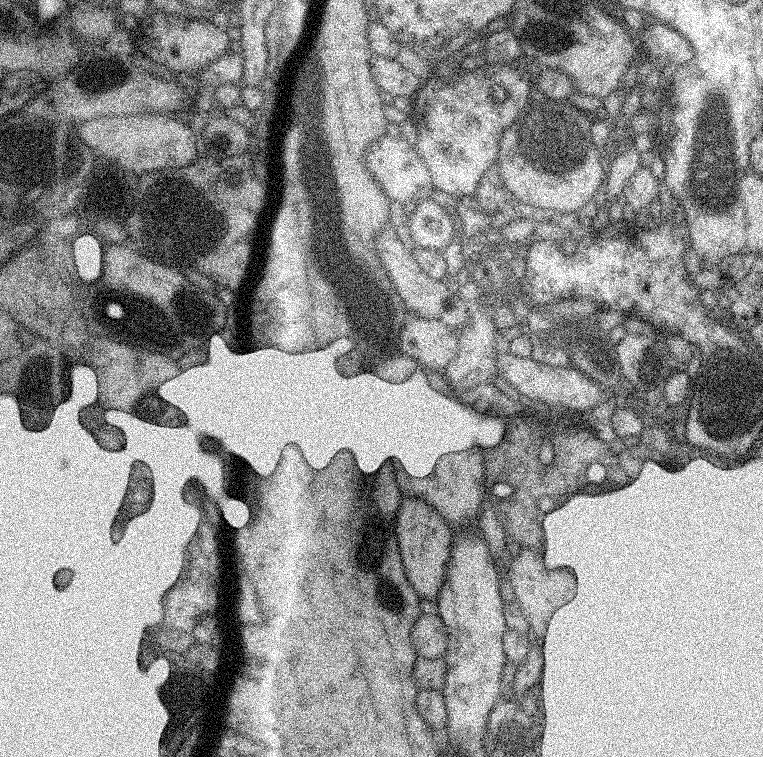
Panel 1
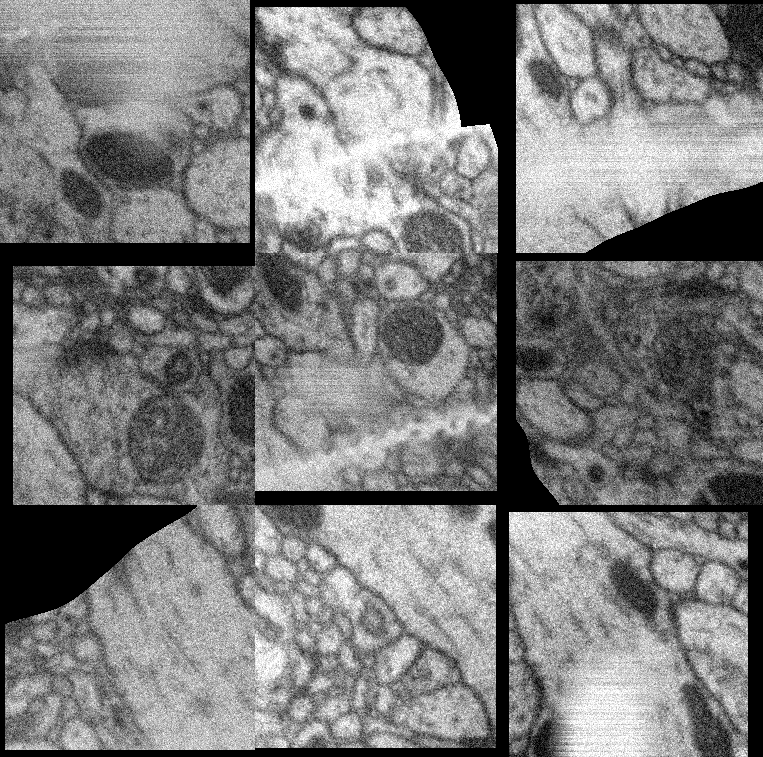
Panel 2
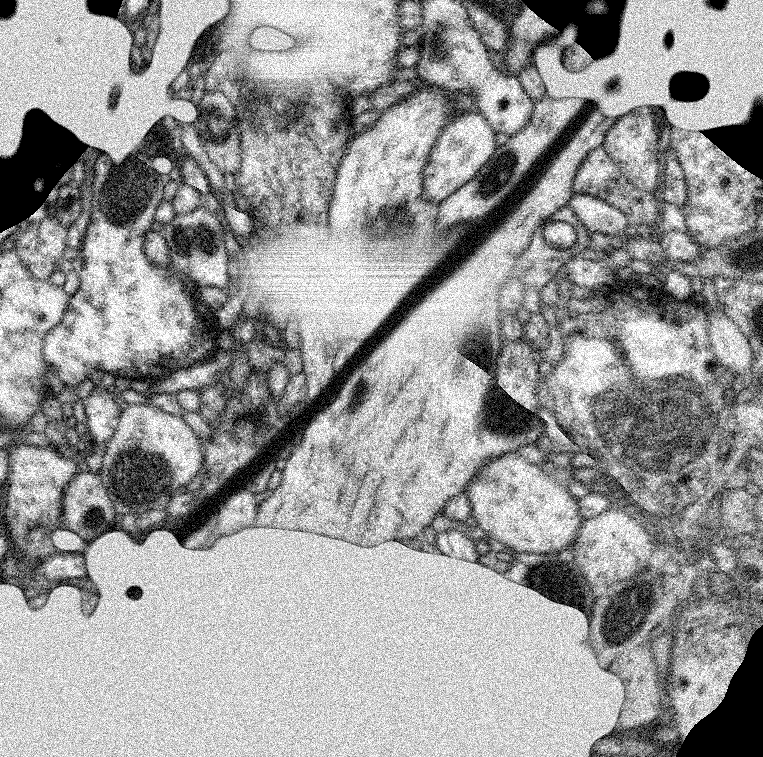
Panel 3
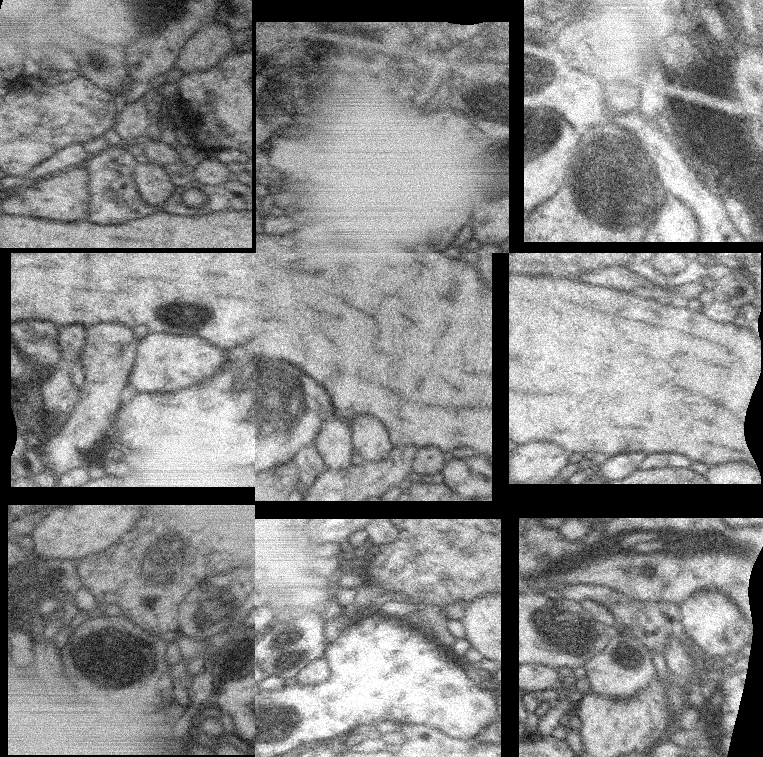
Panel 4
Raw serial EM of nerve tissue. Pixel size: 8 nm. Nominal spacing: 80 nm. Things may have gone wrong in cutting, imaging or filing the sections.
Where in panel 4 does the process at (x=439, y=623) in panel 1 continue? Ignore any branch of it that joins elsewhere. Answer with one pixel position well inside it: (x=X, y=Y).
(x=107, y=353)

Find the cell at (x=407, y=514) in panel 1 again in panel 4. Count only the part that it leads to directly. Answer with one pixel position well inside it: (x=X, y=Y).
(x=163, y=363)

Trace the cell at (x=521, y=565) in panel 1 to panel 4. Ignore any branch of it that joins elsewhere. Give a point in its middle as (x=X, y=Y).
(x=94, y=526)

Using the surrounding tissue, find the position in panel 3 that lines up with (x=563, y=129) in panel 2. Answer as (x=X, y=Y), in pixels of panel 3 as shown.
(x=542, y=125)

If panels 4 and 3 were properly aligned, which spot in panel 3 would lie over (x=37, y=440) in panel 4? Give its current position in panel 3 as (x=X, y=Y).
(x=473, y=1)

